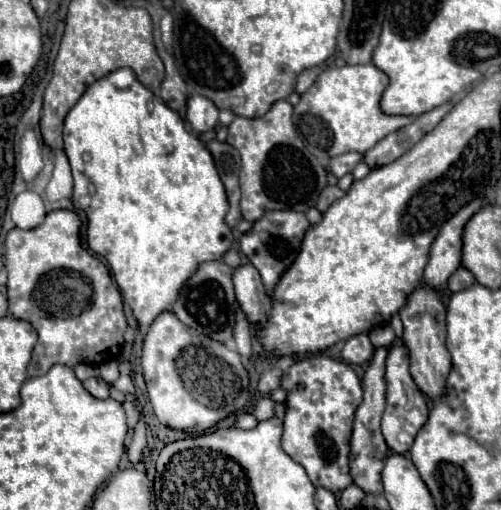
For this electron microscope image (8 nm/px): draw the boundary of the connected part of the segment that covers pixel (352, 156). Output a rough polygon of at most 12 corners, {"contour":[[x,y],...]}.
{"contour":[[343,153],[331,159],[335,177],[351,173],[363,161],[361,153]]}

